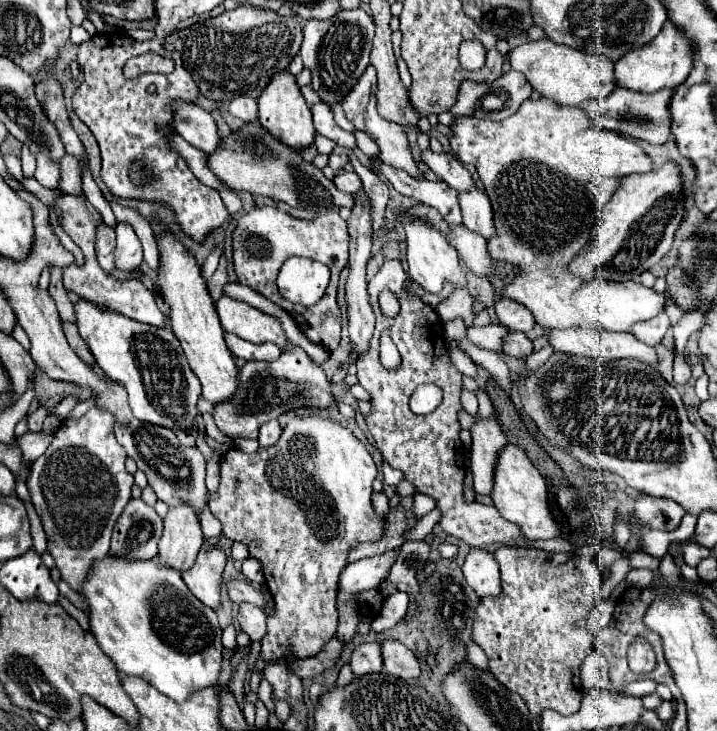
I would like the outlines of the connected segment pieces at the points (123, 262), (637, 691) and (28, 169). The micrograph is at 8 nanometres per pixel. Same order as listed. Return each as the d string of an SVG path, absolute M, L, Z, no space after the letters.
M118 223L116 227L116 267L130 271L134 267L140 267L142 263L142 245L134 233L134 229L128 223Z
M644 679L644 681L630 683L630 685L626 685L624 689L614 689L614 693L618 693L618 695L634 695L634 697L642 697L642 695L654 693L654 689L656 689L656 683L650 681L650 679Z
M27 145L22 146L21 163L24 177L33 177L36 169L36 160L30 153Z

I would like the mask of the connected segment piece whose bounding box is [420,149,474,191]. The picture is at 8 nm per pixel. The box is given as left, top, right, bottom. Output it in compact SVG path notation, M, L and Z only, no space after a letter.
M426 149L426 151L420 153L420 159L430 171L434 171L438 175L438 179L446 181L456 191L466 191L466 189L474 187L470 173L454 157L446 155L446 153L434 153L432 149Z

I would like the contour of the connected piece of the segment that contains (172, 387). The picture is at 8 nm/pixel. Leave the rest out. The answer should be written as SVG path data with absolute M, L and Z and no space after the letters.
M80 299L74 305L76 311L76 325L80 331L80 337L86 341L90 353L94 355L96 365L114 381L124 383L126 391L130 393L130 409L134 413L134 417L138 417L140 421L146 423L154 423L154 425L162 425L168 429L180 427L194 427L194 423L198 423L198 409L196 409L196 399L200 397L200 381L198 377L192 373L192 369L188 367L188 361L182 353L182 347L178 345L178 339L170 333L170 329L158 329L134 319L128 319L124 315L118 315L114 311L102 309L100 305Z

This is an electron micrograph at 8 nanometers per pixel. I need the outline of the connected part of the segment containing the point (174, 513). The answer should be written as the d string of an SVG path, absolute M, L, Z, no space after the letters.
M188 503L170 507L164 517L160 561L178 571L186 571L194 565L202 543L204 535L200 531L200 521L194 507Z

